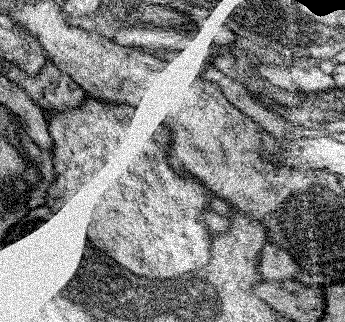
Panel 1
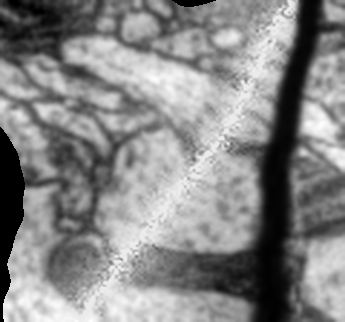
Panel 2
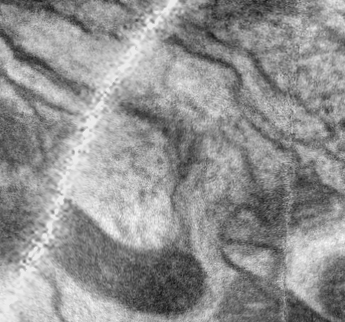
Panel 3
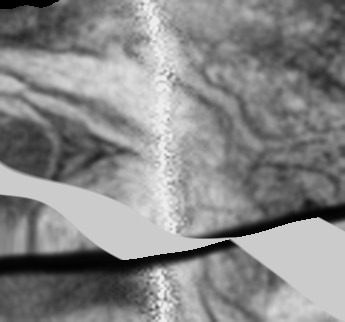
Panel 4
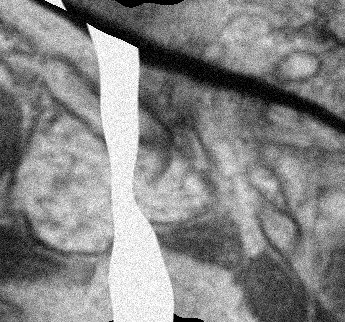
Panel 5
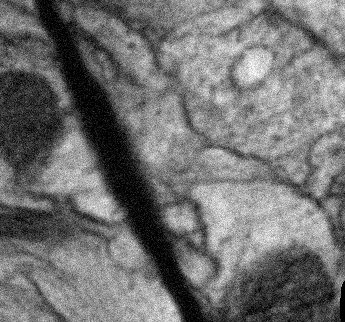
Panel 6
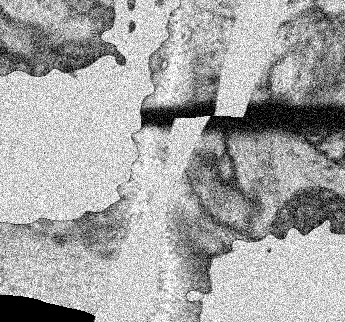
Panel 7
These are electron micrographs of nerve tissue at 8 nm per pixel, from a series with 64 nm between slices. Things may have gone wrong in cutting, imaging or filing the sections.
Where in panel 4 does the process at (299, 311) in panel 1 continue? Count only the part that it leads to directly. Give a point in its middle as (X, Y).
(233, 320)

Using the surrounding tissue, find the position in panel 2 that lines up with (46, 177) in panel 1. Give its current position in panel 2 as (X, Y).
(95, 199)

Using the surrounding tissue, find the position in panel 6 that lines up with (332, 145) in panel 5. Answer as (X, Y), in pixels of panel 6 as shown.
(275, 176)

